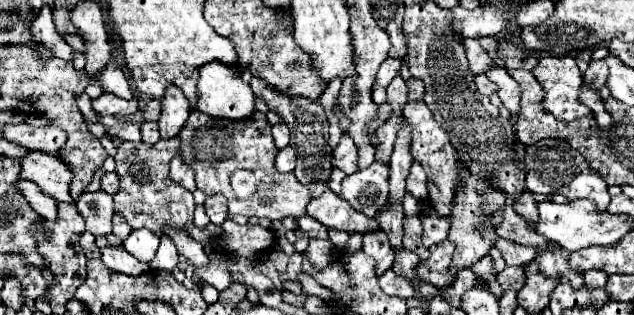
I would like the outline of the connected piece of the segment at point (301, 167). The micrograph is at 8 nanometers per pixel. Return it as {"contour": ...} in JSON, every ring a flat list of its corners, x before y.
{"contour":[[252,78,250,82,252,90,254,90,254,96,258,98,264,98,266,100,266,106,280,114,284,118,284,122,288,124,290,128,290,146,296,150,296,178,298,182,302,182,304,186,308,186,312,198,320,196,326,188,328,188,328,182,330,182,330,172,332,172,332,148,328,146,328,118,324,114,324,108,320,102,310,102,308,98,288,98,284,94,280,94,278,90,274,90,272,86,268,86,266,82,258,80,258,78]]}

